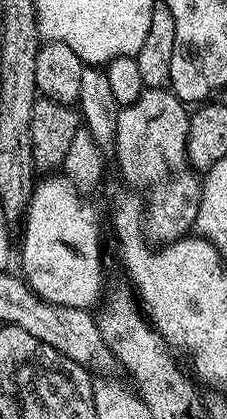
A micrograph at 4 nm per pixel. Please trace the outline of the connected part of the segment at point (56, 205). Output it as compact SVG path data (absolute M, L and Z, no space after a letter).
M45 176L45 178L36 183L33 188L33 194L29 198L29 206L26 208L23 215L23 227L25 231L21 234L21 242L19 238L19 258L21 254L21 270L26 282L33 291L40 296L43 300L47 300L52 306L62 306L63 308L79 308L80 310L89 310L96 307L102 301L103 289L101 285L105 282L105 274L101 271L101 214L88 202L86 195L78 190L77 185L71 179L64 176Z

